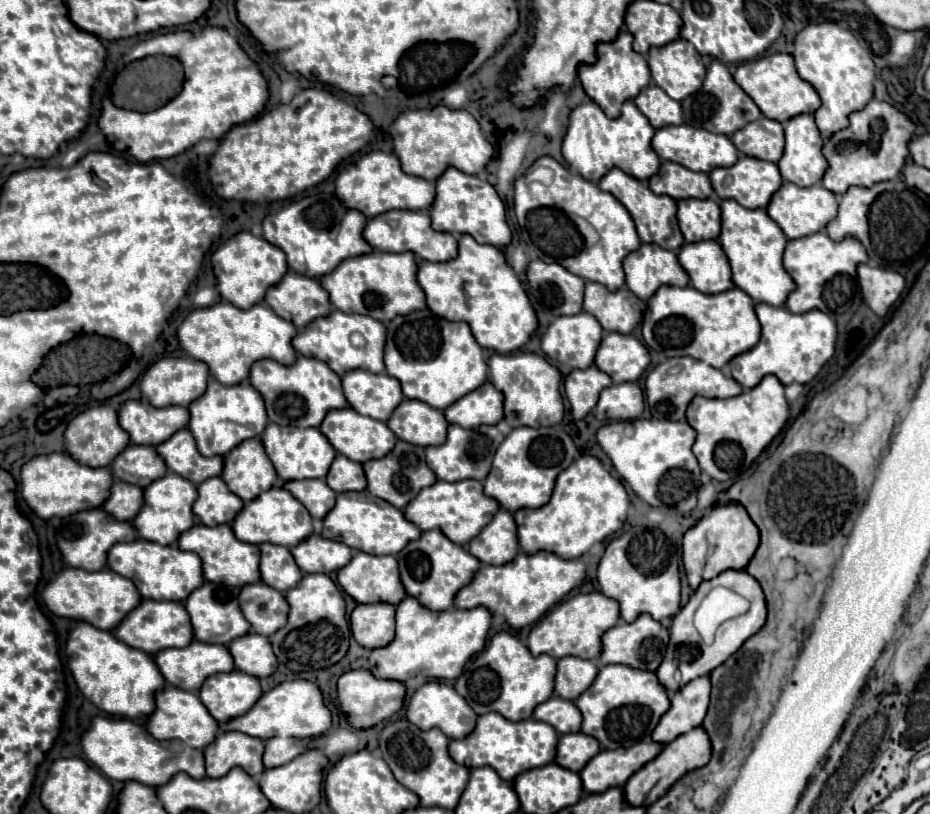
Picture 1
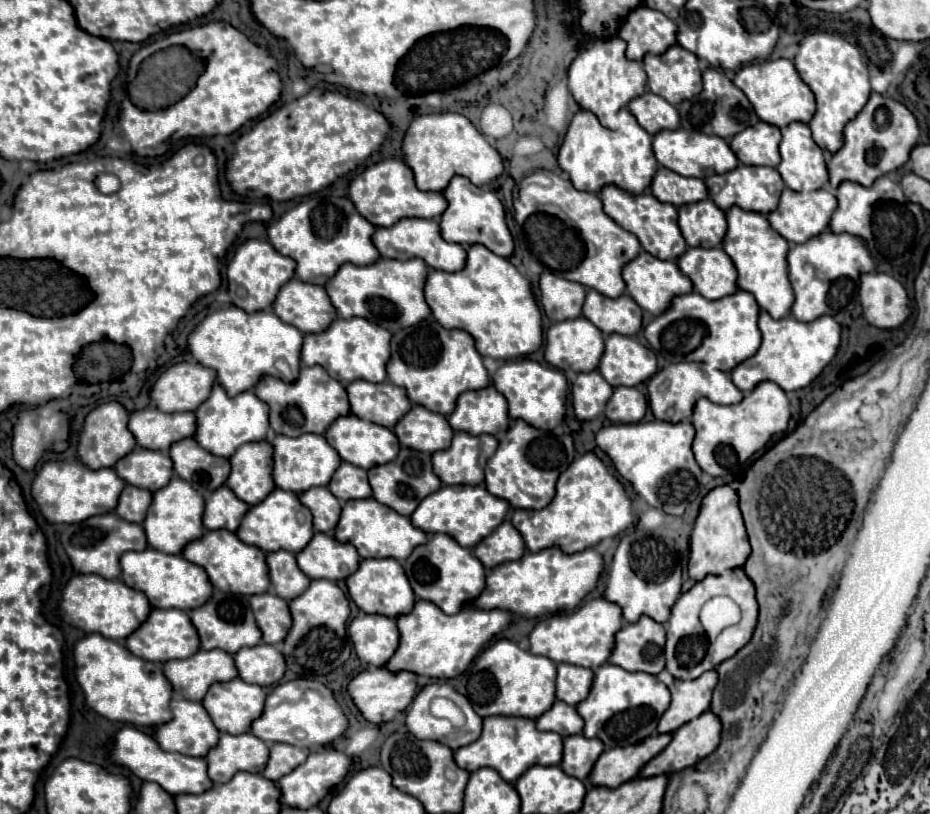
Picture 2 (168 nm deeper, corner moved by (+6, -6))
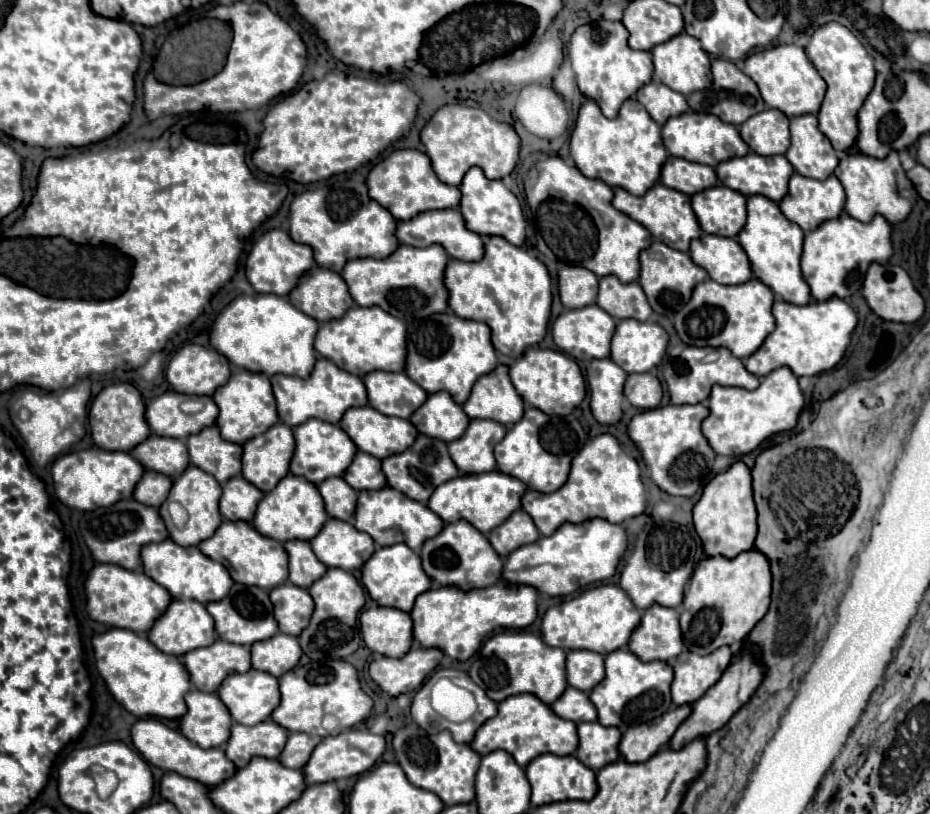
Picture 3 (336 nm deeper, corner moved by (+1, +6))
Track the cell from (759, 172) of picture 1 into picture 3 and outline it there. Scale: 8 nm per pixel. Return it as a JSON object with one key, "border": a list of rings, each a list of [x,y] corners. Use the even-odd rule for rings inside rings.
{"border":[[[748,153],[744,157],[734,157],[728,161],[722,161],[716,167],[716,175],[718,175],[718,183],[742,193],[744,197],[750,195],[764,195],[772,201],[780,201],[786,195],[788,189],[788,179],[794,173],[792,165],[788,163],[788,159],[784,155],[772,155],[772,157],[762,157],[756,153]]]}

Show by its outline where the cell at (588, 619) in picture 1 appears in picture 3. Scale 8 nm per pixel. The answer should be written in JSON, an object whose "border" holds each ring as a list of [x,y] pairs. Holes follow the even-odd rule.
{"border":[[[600,585],[582,592],[574,599],[550,607],[542,619],[542,639],[546,645],[560,647],[564,651],[588,649],[600,655],[608,655],[626,647],[628,637],[638,623],[640,613],[630,597],[618,585]]]}

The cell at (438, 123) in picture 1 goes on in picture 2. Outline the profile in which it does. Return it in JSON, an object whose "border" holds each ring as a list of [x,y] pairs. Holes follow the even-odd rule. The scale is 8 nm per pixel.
{"border":[[[435,113],[413,119],[403,141],[403,153],[405,163],[415,173],[417,189],[421,191],[441,191],[455,175],[471,179],[473,185],[485,185],[503,175],[505,169],[499,151],[459,113]]]}

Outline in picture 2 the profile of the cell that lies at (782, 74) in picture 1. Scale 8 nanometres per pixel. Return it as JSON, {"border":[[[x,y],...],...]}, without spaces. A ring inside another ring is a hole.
{"border":[[[769,59],[745,65],[735,73],[733,83],[749,97],[759,119],[769,125],[785,127],[793,121],[809,123],[815,115],[815,95],[799,77],[791,59]]]}

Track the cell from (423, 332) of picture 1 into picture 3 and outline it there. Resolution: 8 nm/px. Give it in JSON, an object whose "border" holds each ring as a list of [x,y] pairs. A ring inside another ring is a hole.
{"border":[[[452,311],[412,321],[406,329],[406,349],[406,375],[416,381],[426,393],[450,393],[458,405],[468,399],[474,381],[496,367],[490,327],[478,321],[462,319]]]}

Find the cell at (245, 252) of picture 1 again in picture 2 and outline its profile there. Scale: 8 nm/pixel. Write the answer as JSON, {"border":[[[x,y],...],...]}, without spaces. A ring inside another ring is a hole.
{"border":[[[249,239],[245,241],[235,257],[231,259],[227,267],[227,279],[229,279],[229,295],[237,307],[241,307],[247,313],[271,309],[279,289],[293,279],[297,263],[291,257],[285,257],[273,249],[269,241],[259,241],[259,239]]]}

